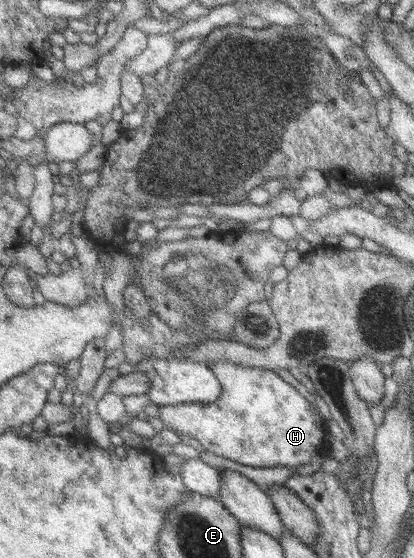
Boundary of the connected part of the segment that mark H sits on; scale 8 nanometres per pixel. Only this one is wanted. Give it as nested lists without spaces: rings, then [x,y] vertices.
[[[212,361],[206,367],[212,370],[220,384],[220,396],[210,403],[184,403],[154,408],[152,412],[159,416],[164,428],[196,440],[208,453],[254,468],[299,468],[307,466],[318,455],[318,447],[322,446],[327,433],[325,420],[306,398],[274,371],[238,366],[228,361]]]

